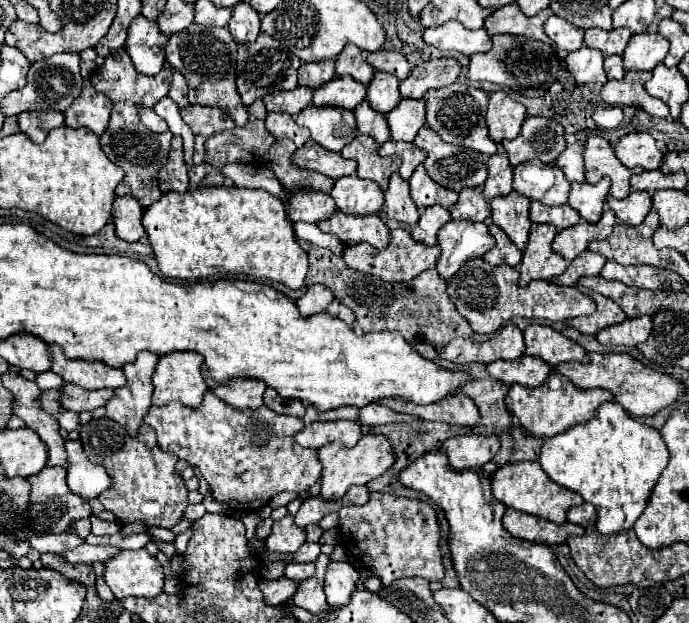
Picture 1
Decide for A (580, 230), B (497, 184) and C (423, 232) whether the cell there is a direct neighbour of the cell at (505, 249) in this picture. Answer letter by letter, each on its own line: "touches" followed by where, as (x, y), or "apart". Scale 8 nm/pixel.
A: apart
B: apart
C: apart

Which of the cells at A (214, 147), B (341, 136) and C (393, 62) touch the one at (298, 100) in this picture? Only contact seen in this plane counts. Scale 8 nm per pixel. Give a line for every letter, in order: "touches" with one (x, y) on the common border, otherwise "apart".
A: touches (265, 106)
B: touches (303, 108)
C: apart

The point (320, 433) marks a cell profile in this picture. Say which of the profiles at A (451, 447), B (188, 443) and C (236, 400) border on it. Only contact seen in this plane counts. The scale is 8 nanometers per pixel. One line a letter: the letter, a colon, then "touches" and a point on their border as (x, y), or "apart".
A: apart
B: touches (301, 444)
C: apart

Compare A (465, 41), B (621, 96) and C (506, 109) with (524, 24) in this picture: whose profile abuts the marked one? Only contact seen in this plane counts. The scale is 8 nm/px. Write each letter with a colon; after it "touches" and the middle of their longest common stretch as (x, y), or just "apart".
A: touches (487, 32)
B: apart
C: apart

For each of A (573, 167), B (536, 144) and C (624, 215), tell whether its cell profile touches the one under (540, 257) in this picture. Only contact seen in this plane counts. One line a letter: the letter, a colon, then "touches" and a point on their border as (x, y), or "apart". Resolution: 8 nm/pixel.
A: apart
B: apart
C: apart

